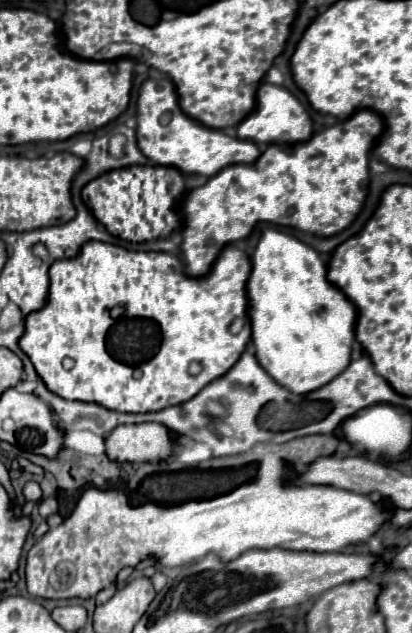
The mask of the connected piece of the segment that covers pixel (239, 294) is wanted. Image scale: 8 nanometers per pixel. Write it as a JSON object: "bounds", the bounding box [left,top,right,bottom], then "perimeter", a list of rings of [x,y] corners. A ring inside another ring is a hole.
{"bounds":[19,241,251,413],"perimeter":[[[87,241],[81,245],[81,251],[73,257],[73,259],[59,259],[49,267],[49,295],[47,295],[47,303],[45,307],[41,307],[39,311],[33,311],[25,317],[25,333],[19,339],[19,347],[25,351],[25,355],[31,359],[31,363],[35,365],[37,375],[41,377],[41,381],[47,385],[47,389],[63,399],[71,399],[71,401],[85,401],[85,403],[97,403],[105,409],[113,409],[113,411],[121,411],[121,413],[149,413],[149,411],[161,411],[165,407],[171,405],[179,405],[189,401],[191,397],[195,397],[209,381],[221,377],[223,373],[227,373],[237,359],[241,357],[241,353],[245,351],[249,339],[251,339],[251,327],[249,323],[243,325],[243,329],[239,333],[231,333],[231,323],[235,319],[247,319],[247,293],[245,293],[245,285],[249,279],[249,271],[251,271],[251,263],[249,257],[233,247],[233,245],[225,245],[221,249],[221,253],[217,255],[211,271],[203,277],[189,277],[183,271],[183,263],[171,255],[171,253],[157,253],[157,251],[127,251],[123,247],[111,245],[111,243],[103,243],[103,241]],[[113,307],[121,307],[123,313],[121,317],[113,319],[111,317],[111,309]],[[69,357],[73,359],[73,367],[65,369],[63,367],[63,359]],[[191,363],[199,365],[199,373],[189,373]]]}

